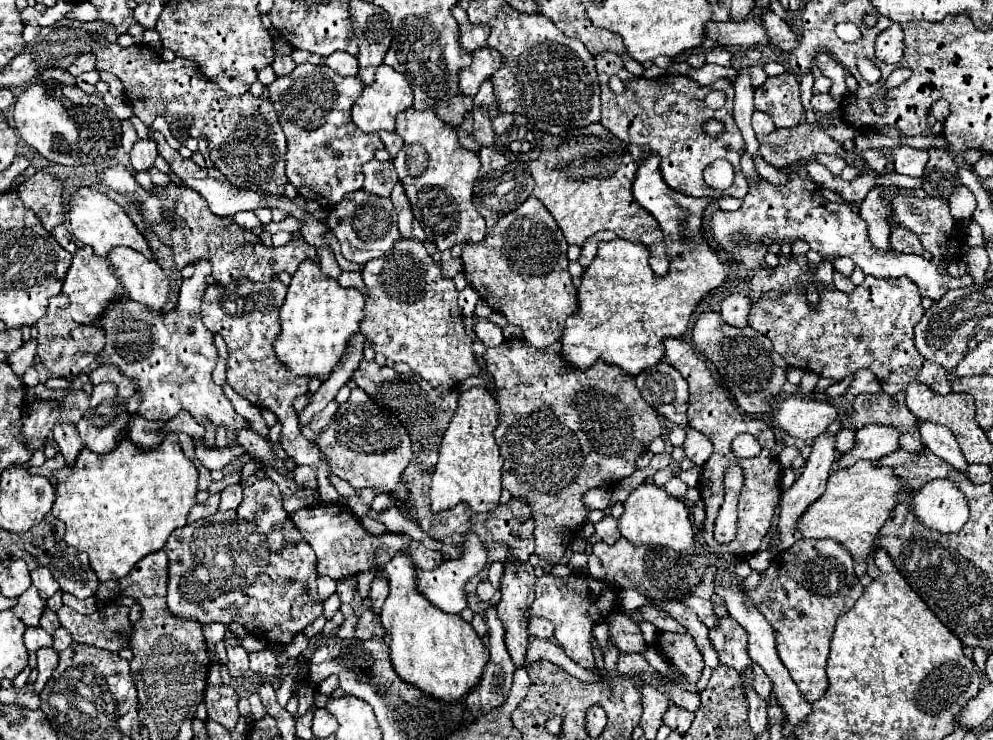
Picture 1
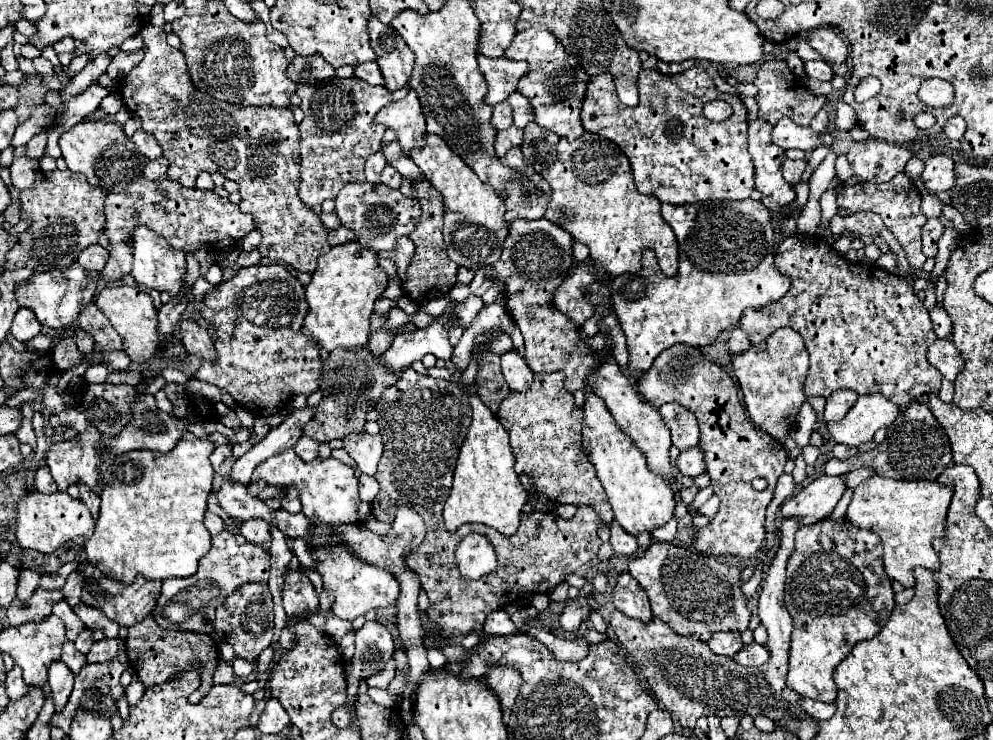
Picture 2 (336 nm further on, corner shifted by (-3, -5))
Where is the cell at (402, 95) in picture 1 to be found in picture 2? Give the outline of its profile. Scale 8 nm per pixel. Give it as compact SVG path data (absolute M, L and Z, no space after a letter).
M410 88L406 98L392 102L384 106L376 118L376 124L384 124L386 128L396 132L396 142L400 144L402 152L408 152L410 148L416 148L422 144L422 136L426 134L426 122L424 114L418 102L416 92Z

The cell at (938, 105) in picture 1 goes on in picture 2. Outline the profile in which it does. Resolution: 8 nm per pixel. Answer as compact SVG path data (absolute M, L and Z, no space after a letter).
M954 116L946 122L944 126L944 134L950 138L950 140L960 140L966 132L966 122L960 118L960 116Z

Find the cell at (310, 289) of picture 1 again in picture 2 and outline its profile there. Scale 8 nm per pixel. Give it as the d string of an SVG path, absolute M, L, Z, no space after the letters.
M358 242L334 246L328 254L318 258L312 280L306 284L308 314L302 326L302 334L314 340L326 352L336 348L350 350L366 346L374 300L386 290L386 286L388 274L378 266L374 252L364 250Z

